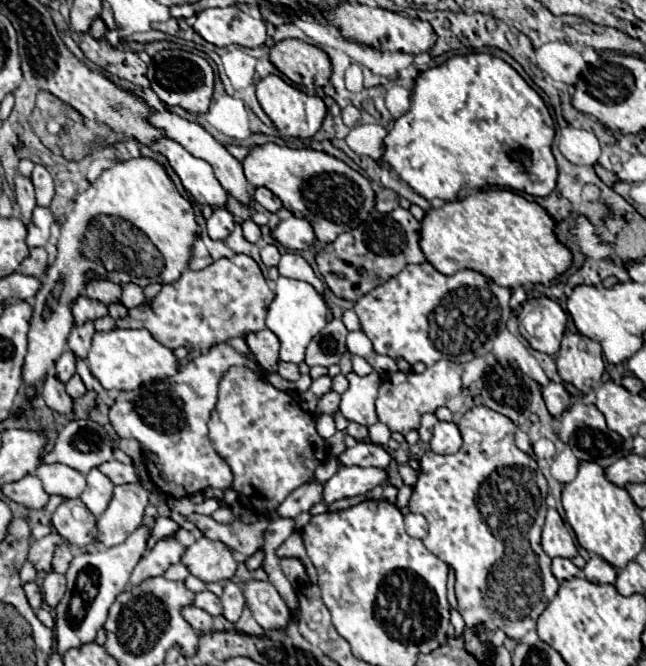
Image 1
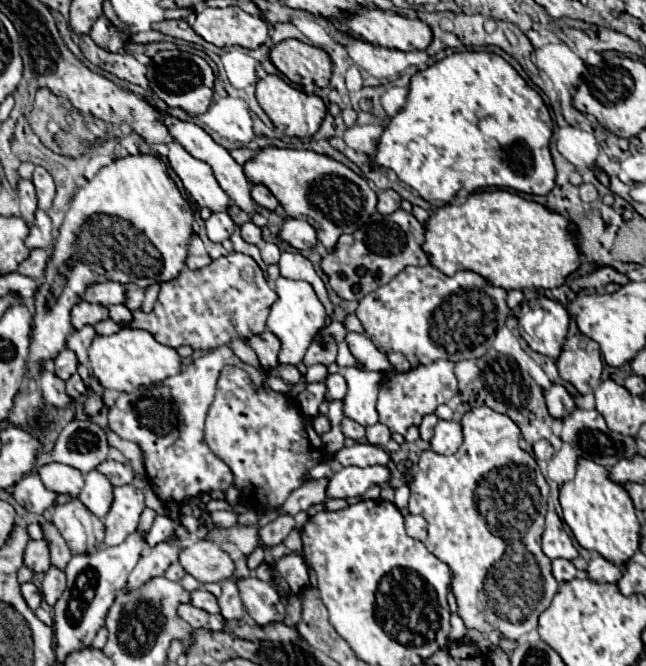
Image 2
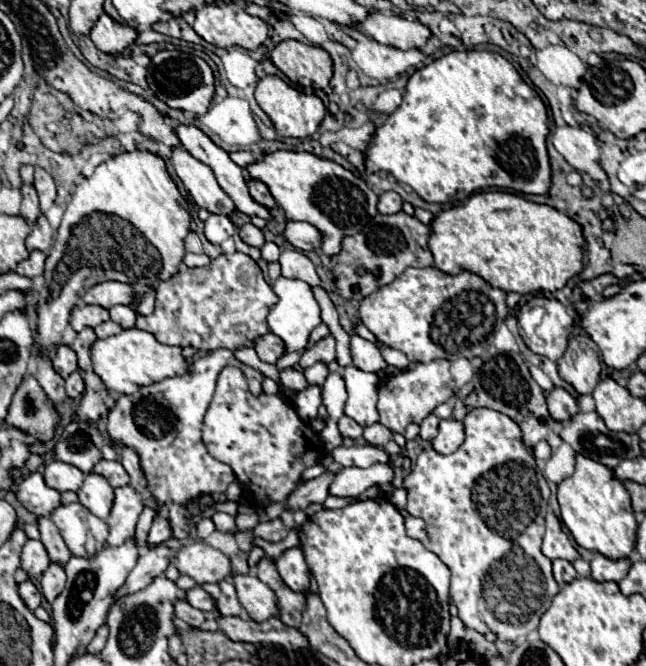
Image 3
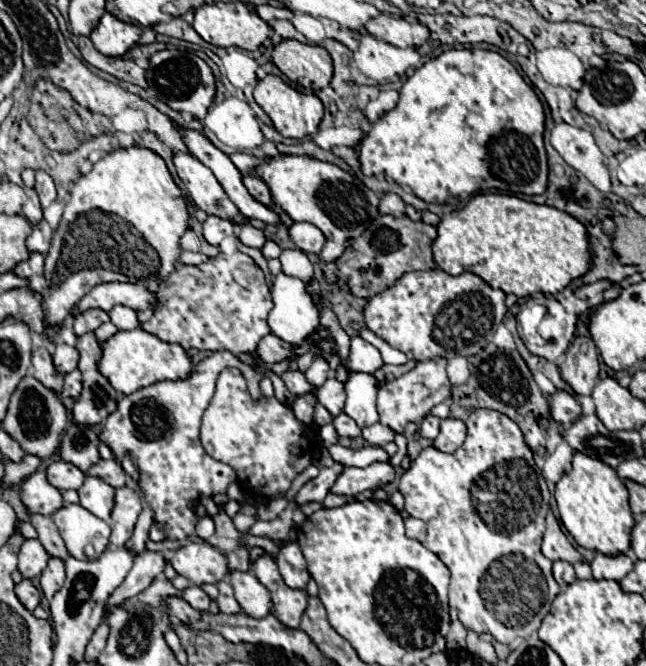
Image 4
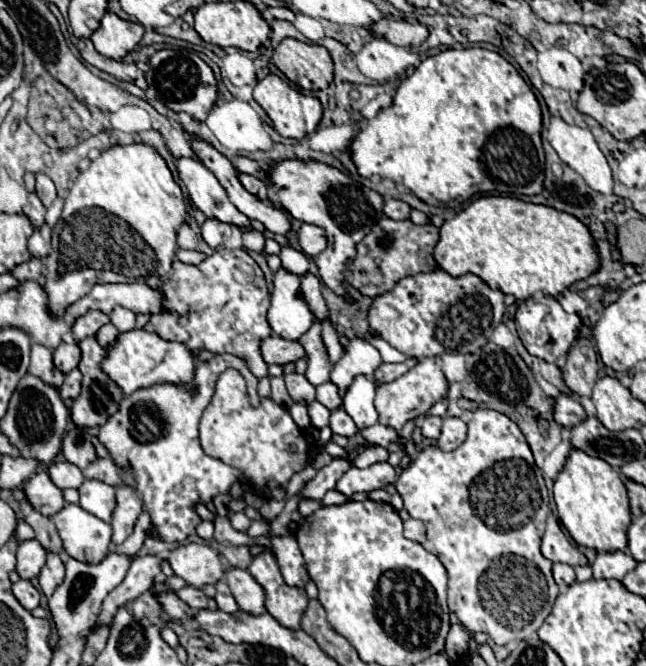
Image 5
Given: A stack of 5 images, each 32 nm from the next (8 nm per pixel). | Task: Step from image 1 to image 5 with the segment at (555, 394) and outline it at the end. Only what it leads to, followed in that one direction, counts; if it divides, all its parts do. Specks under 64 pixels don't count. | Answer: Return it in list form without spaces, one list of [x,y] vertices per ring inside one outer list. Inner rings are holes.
[[[560,394],[554,398],[554,420],[562,426],[576,426],[586,418],[584,408],[568,394]]]

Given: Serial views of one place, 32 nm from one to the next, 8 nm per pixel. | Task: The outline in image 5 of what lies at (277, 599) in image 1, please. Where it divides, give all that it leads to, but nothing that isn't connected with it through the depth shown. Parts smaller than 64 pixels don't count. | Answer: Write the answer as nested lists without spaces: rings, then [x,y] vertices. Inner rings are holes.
[[[228,568],[224,576],[228,578],[228,586],[232,588],[232,594],[244,612],[252,616],[260,616],[266,612],[264,588],[260,588],[260,584],[256,584],[256,580],[252,580],[252,576],[248,576],[246,570]]]

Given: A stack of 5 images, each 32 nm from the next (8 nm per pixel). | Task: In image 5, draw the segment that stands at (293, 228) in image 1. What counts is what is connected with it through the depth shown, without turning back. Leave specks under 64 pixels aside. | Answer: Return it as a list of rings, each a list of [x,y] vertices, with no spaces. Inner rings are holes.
[[[300,224],[298,228],[292,230],[296,234],[296,242],[300,250],[308,256],[318,256],[326,248],[326,234],[322,228],[314,224]]]

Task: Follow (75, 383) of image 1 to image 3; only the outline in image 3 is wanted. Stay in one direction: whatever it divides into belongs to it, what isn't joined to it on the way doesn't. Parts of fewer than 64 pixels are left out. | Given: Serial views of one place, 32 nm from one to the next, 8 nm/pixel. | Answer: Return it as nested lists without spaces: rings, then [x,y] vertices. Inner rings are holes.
[[[72,372],[68,378],[66,378],[66,394],[68,398],[72,400],[78,400],[82,394],[84,394],[84,380],[80,376],[80,372]]]

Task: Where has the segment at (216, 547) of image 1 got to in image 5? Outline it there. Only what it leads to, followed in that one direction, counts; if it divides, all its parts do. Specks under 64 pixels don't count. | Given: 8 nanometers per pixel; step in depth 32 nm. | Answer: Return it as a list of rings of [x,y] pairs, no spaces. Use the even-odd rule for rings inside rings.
[[[186,544],[170,552],[168,558],[176,576],[184,578],[190,586],[202,588],[204,584],[216,584],[226,572],[220,552],[208,544]]]

